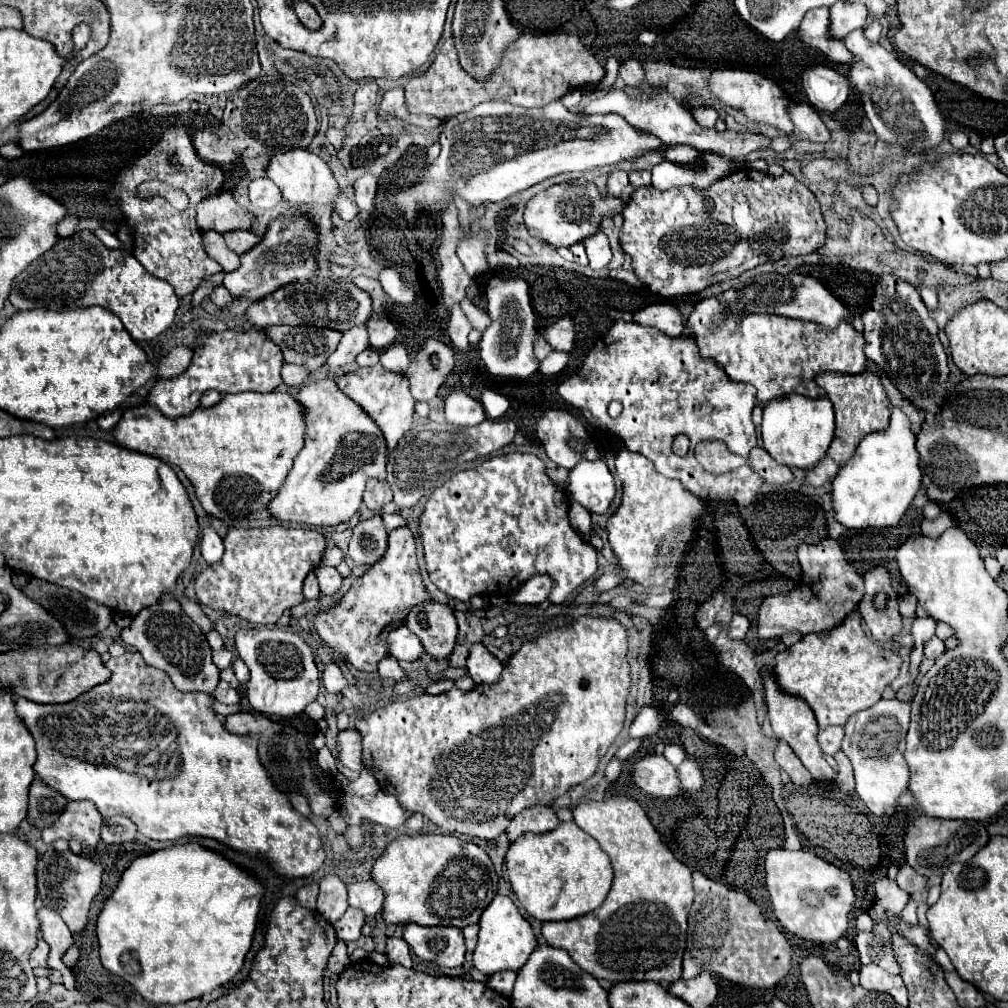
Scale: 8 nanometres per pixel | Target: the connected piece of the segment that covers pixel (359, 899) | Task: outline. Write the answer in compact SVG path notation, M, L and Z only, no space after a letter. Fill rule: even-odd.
M372 881L366 883L348 883L348 905L364 911L366 917L374 917L382 909L384 893L380 893L380 887Z

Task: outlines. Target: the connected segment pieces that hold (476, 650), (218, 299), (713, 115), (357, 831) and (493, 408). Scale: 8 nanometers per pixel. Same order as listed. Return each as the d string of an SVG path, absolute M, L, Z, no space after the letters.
M474 643L470 647L466 669L476 683L494 683L502 673L500 661L482 643Z
M216 287L216 289L210 293L210 301L212 301L214 305L218 305L218 307L224 307L224 305L228 305L228 303L232 301L232 295L230 295L224 287Z
M699 107L691 111L695 121L702 127L712 128L719 117L716 110L711 107Z
M348 825L342 835L344 835L344 839L352 851L356 851L364 845L364 835L362 835L362 829L358 825Z
M488 387L488 389L484 389L484 393L482 393L482 405L484 405L486 415L488 415L490 419L498 419L498 417L502 417L502 415L506 413L506 409L508 409L508 399L506 399L504 395L498 395L494 387Z

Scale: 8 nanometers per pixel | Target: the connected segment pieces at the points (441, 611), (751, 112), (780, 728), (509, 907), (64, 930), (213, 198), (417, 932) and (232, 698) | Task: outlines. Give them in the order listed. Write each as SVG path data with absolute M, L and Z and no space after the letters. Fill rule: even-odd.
M424 601L416 605L408 617L406 627L422 641L424 649L434 659L446 659L456 643L458 625L454 611L438 601Z
M724 69L724 71L714 71L708 85L710 85L710 91L716 93L724 105L744 111L752 121L776 125L778 129L786 131L786 135L790 135L794 131L794 125L792 125L792 121L788 121L788 113L786 113L788 99L780 91L780 87L774 81L766 79L764 75L752 73L752 71L742 71L742 69Z
M770 671L764 677L764 689L766 689L766 705L768 705L768 717L772 723L772 729L776 733L778 739L786 741L792 751L798 755L798 759L804 763L804 767L812 773L814 781L832 781L834 779L834 769L824 761L820 745L816 741L816 733L818 733L818 723L816 717L812 713L812 709L808 707L808 703L804 703L802 697L794 697L786 691L780 689L774 671ZM770 701L770 703L768 703Z
M496 895L480 917L480 935L478 935L478 947L474 951L474 967L480 969L482 973L496 973L500 969L520 971L536 947L538 947L538 939L534 935L534 929L520 915L512 899Z
M42 907L38 911L38 919L40 919L42 937L50 945L48 965L52 969L58 969L63 977L63 985L68 990L73 990L75 988L74 974L69 968L64 967L64 963L62 963L62 955L68 951L70 945L74 945L72 933L70 933L70 929L66 927L66 923L62 921L62 917L54 909Z
M228 191L210 195L198 205L198 223L204 231L226 233L234 229L250 229L256 221L254 213L240 207Z
M410 923L404 929L404 941L420 959L440 967L460 967L464 963L464 935L456 927L422 927Z
M220 681L216 693L214 693L214 699L224 703L224 705L238 705L240 703L240 693L238 689L234 689L230 683L226 681Z

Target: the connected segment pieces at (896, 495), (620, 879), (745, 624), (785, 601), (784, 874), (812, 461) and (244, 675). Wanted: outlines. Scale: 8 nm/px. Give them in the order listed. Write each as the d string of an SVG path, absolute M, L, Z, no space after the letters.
M894 407L890 425L884 431L870 433L862 439L862 443L856 449L856 455L840 467L840 473L832 481L832 511L834 519L842 523L848 529L864 529L864 527L892 527L900 521L900 517L906 513L908 505L912 503L916 491L920 489L920 467L918 467L918 453L916 453L916 435L910 429L908 417L902 413L902 409Z
M608 797L604 801L588 801L578 805L574 811L574 823L594 837L602 851L610 857L614 869L614 885L606 901L592 913L564 923L544 923L542 935L552 947L562 947L584 971L592 973L596 979L606 979L610 983L620 981L656 981L672 983L682 975L682 953L686 947L686 919L694 899L692 891L692 871L688 865L680 863L672 851L662 843L658 831L648 821L644 809L630 797Z
M734 614L731 622L730 636L735 640L743 640L750 629L750 621L743 615Z
M824 539L816 545L802 543L798 547L798 561L802 567L802 583L788 595L764 597L758 611L758 639L780 639L788 631L800 635L830 631L840 625L864 597L864 581L844 559L844 553L834 539Z
M786 849L766 851L764 871L766 871L764 883L770 895L772 913L788 933L796 933L796 937L816 943L836 943L846 933L848 913L852 911L852 905L856 901L854 887L846 871L822 861L818 855L810 851L786 851Z
M788 395L776 401L768 401L764 407L764 421L762 421L762 441L766 451L778 463L788 467L810 469L814 467L820 457L826 455L834 437L834 411L832 401L824 399L810 399L804 395Z
M238 657L238 659L234 659L232 667L234 667L234 675L236 675L236 679L238 679L240 683L246 683L246 681L250 679L250 671L248 671L246 663L244 663L240 657Z

